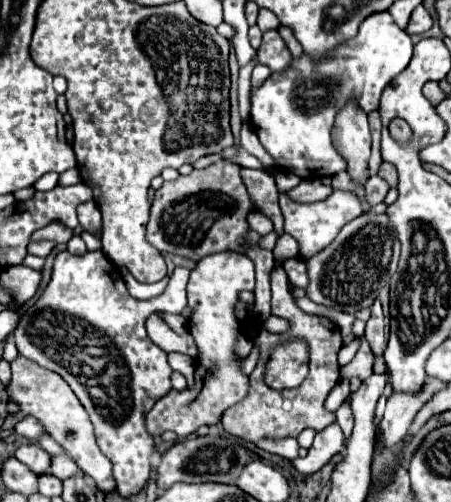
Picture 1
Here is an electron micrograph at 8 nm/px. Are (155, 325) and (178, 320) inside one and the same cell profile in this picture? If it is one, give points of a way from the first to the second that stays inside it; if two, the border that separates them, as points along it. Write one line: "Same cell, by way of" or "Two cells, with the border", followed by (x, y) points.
Two cells, with the border (161, 313), (164, 321), (166, 321), (174, 333), (184, 335), (184, 333), (189, 332)

